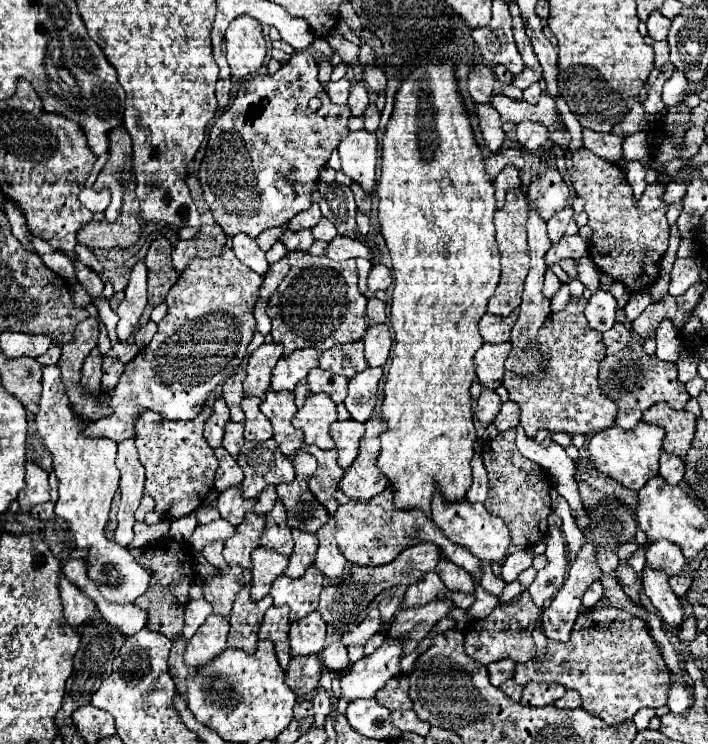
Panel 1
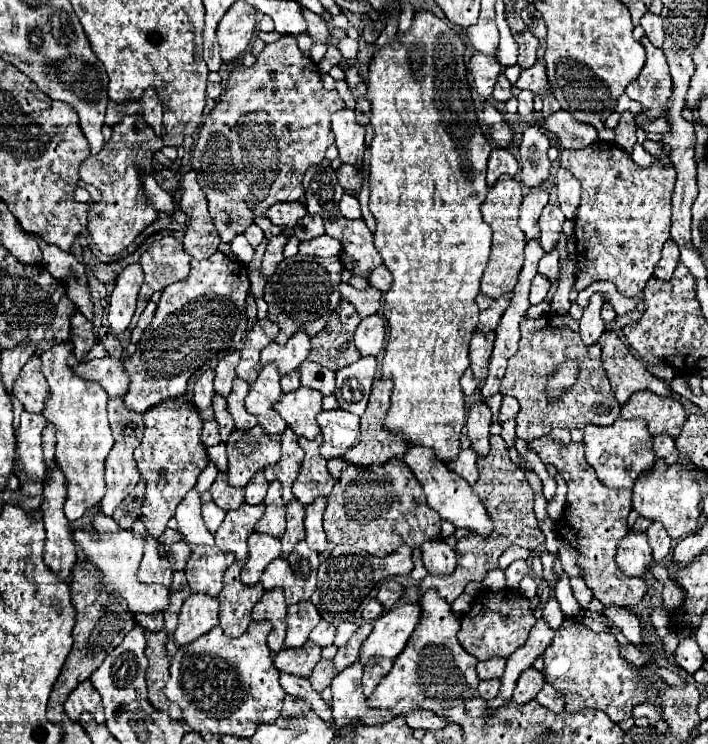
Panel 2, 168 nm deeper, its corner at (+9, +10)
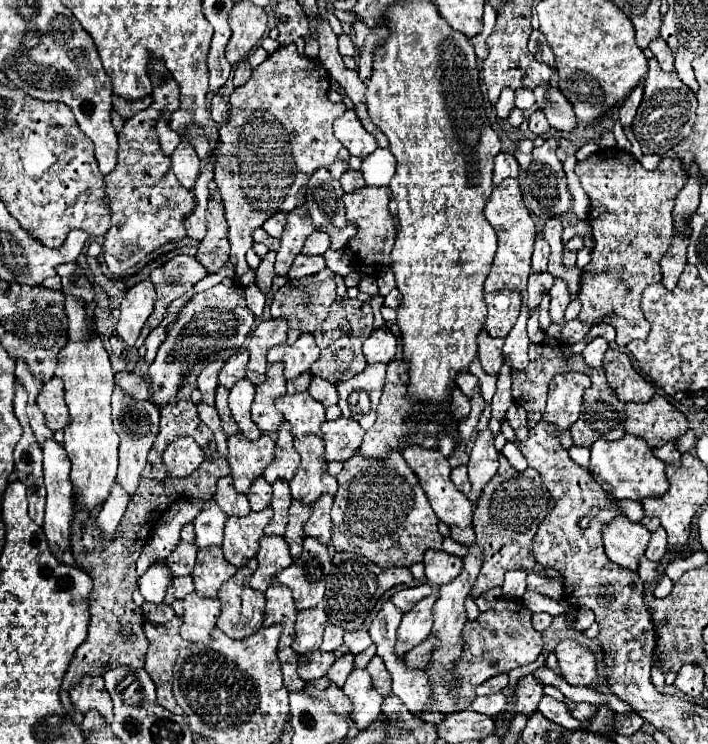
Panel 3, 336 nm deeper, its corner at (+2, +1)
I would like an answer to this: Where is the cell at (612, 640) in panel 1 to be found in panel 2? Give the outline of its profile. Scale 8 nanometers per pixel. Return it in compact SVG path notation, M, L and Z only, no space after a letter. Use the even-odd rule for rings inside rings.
M569 618L555 632L555 640L545 650L543 678L559 688L565 696L567 710L595 708L605 712L613 722L621 722L631 716L631 710L647 702L653 694L653 682L647 680L639 668L621 656L619 642L611 632L593 632L583 622Z

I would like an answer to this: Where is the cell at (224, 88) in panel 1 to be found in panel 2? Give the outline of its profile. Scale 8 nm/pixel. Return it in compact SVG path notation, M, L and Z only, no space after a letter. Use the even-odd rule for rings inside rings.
M211 72L209 74L209 80L207 80L207 96L209 98L219 98L221 94L221 80L219 80L219 74L217 72Z

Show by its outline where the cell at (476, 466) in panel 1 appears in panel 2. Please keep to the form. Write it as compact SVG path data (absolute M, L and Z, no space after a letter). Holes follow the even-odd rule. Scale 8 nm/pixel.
M463 448L459 452L459 456L455 458L455 462L449 464L449 470L453 470L455 474L459 474L463 480L467 480L469 486L473 486L479 480L479 470L477 470L477 454L475 450Z

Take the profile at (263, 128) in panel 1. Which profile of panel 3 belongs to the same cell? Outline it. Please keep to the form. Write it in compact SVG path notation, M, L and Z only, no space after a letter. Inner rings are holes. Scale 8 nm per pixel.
M292 43L292 45L286 45L286 47L278 47L272 55L268 55L268 59L252 71L252 77L246 81L246 85L234 89L234 93L230 95L230 119L220 127L220 133L218 133L218 139L220 139L222 145L220 145L220 149L218 149L218 161L216 161L216 167L214 167L214 181L216 181L218 189L220 189L220 195L222 195L222 201L224 201L224 211L226 211L226 221L228 221L228 227L230 227L230 231L228 231L228 239L230 239L230 247L232 247L232 249L230 249L230 261L232 261L232 267L234 267L234 271L236 271L234 287L236 287L238 291L244 291L244 285L242 285L240 277L248 271L248 263L246 263L244 255L246 255L246 251L252 247L252 231L254 231L256 227L262 227L262 223L264 223L268 217L272 217L274 213L280 213L280 211L288 213L288 211L296 209L298 205L302 205L302 203L306 201L304 197L306 197L306 185L308 185L310 173L314 173L314 169L318 169L318 167L330 167L330 165L334 163L336 155L338 155L338 149L342 147L342 143L340 143L340 141L334 137L334 133L332 133L332 123L334 123L336 117L340 117L340 115L346 111L346 107L344 107L344 103L332 103L332 101L326 97L328 89L330 89L330 75L328 75L326 69L320 65L320 61L302 57L302 55L296 51L296 45Z

